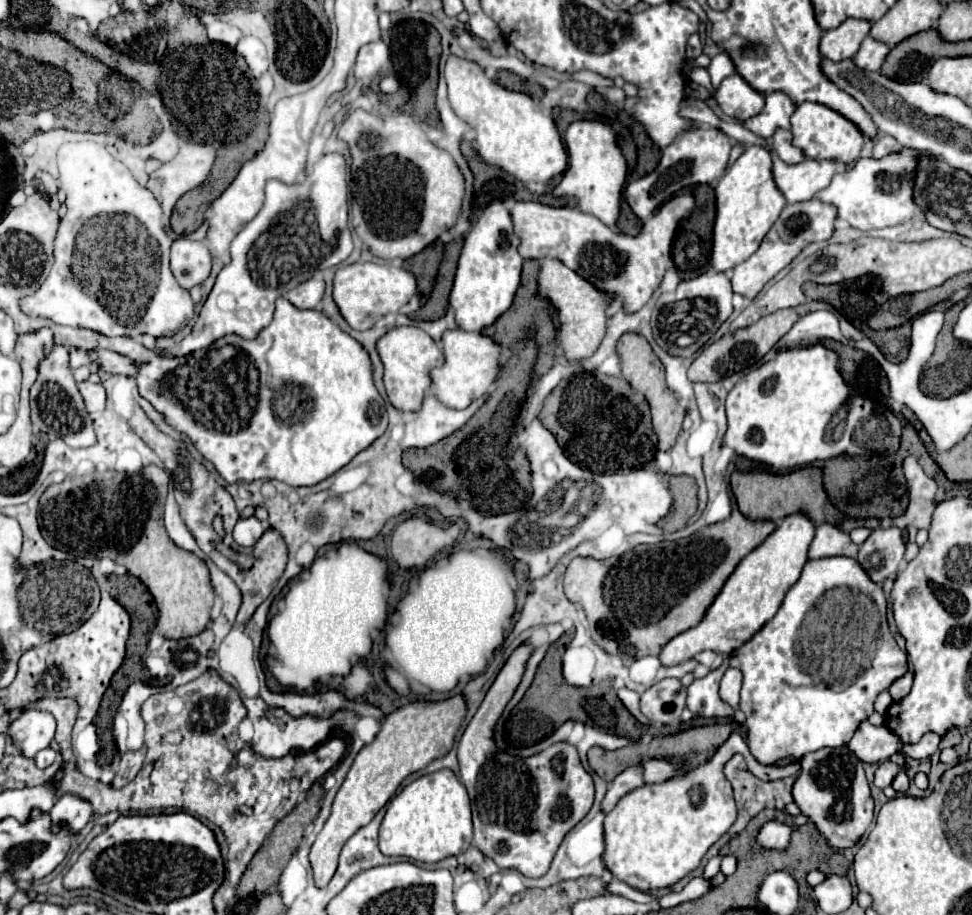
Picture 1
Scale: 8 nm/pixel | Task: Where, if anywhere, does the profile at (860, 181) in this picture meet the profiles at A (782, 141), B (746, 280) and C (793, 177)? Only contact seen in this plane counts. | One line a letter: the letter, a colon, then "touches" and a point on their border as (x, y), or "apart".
A: apart
B: touches (827, 205)
C: touches (828, 184)

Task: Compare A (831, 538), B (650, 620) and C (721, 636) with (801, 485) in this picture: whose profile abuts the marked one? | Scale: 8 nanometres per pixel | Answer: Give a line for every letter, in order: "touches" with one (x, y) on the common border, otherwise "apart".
A: touches (828, 522)
B: touches (756, 520)
C: touches (799, 512)

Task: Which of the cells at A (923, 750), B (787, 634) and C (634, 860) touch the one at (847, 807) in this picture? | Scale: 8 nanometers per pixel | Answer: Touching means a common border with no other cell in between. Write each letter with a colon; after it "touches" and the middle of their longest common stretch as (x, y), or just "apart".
A: apart
B: touches (821, 748)
C: touches (799, 769)

